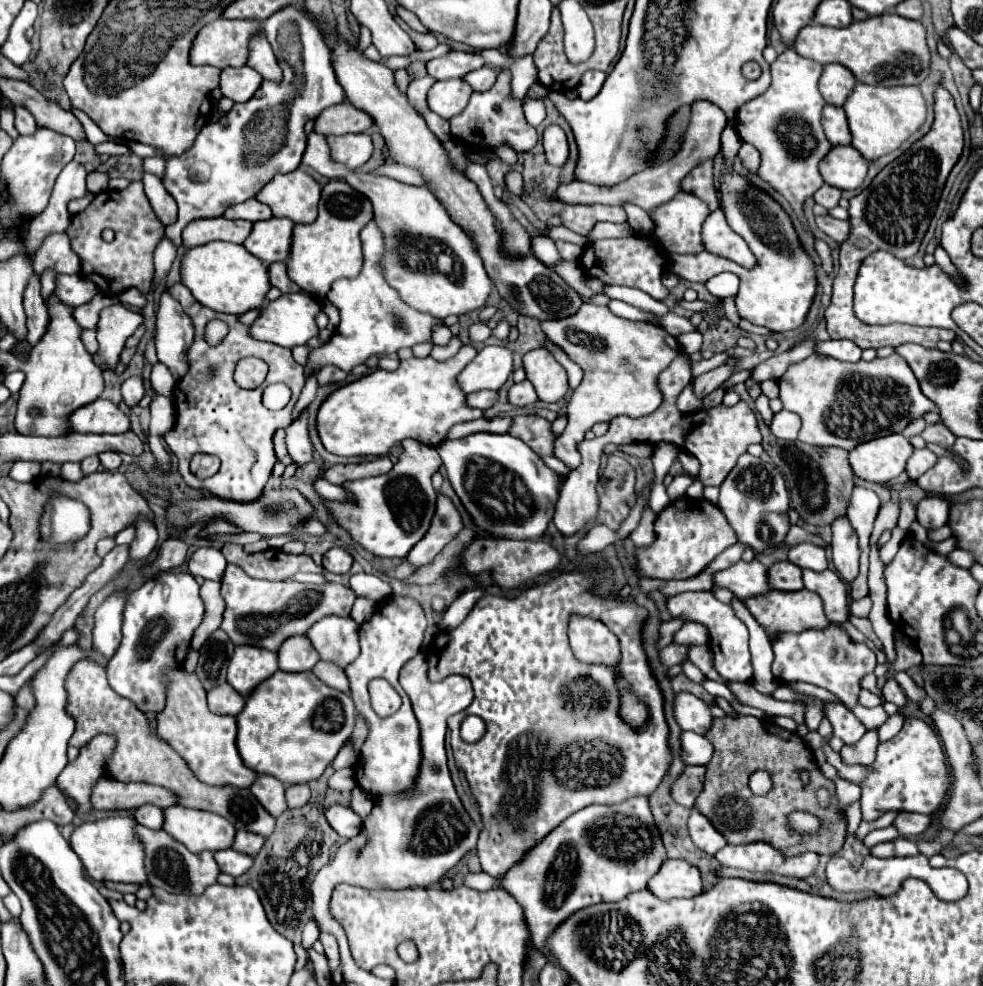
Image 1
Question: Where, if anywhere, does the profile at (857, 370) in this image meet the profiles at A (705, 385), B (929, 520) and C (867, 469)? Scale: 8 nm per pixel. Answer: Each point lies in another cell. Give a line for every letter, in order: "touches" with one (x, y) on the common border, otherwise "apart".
A: apart
B: apart
C: touches (875, 438)

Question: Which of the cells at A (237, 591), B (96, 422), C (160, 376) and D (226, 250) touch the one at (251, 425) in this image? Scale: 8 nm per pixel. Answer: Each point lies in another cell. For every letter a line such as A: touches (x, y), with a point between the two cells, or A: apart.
A: apart
B: apart
C: touches (174, 388)
D: touches (204, 304)

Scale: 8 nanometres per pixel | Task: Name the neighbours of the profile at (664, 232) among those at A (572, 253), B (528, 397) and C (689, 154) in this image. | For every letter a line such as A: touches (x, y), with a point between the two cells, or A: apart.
A: apart
B: apart
C: touches (665, 202)

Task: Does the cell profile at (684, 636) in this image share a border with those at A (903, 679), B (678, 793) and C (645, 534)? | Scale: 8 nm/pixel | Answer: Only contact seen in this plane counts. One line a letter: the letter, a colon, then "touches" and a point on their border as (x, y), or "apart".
A: apart
B: apart
C: apart

